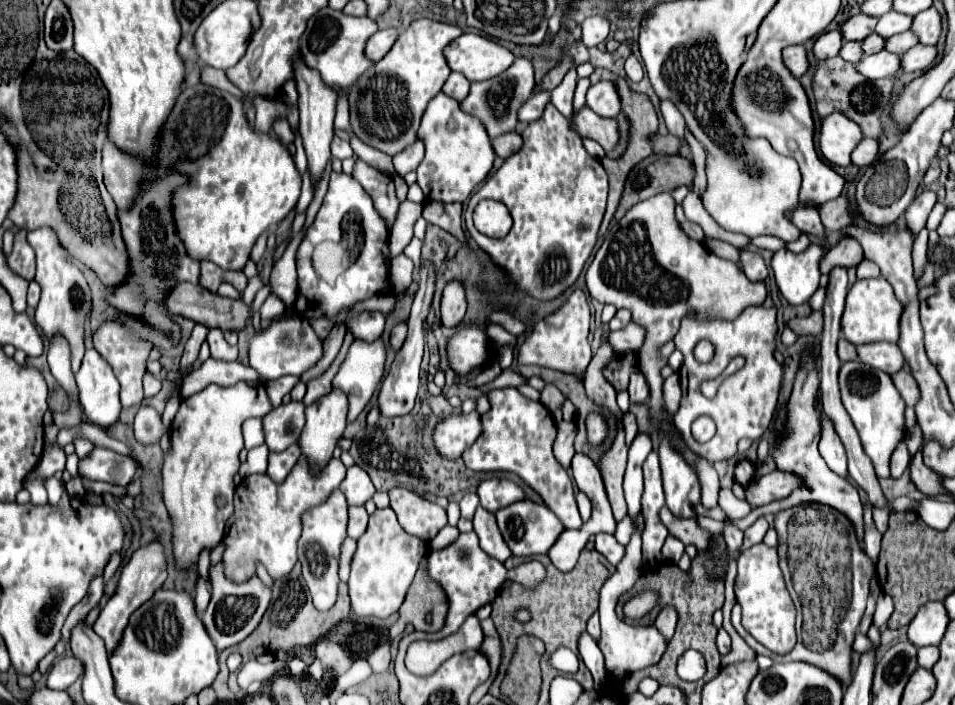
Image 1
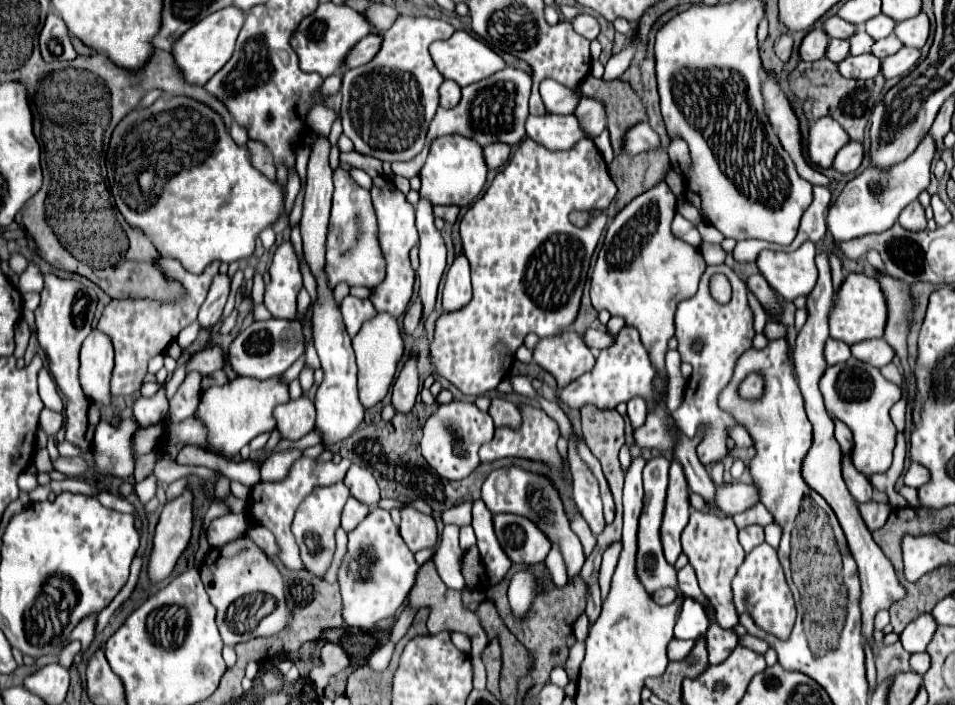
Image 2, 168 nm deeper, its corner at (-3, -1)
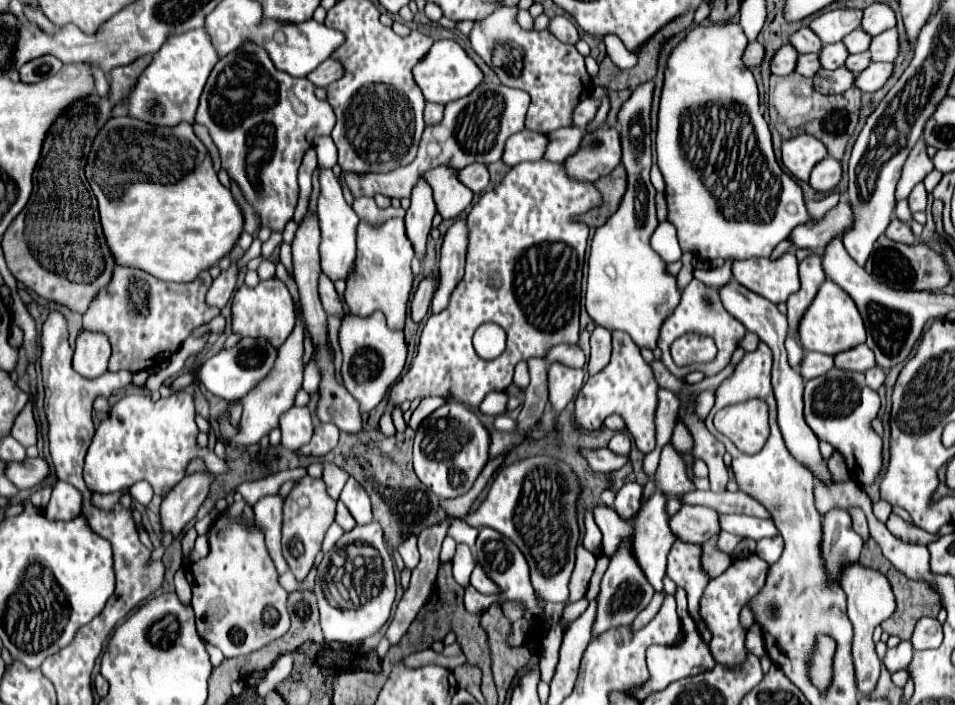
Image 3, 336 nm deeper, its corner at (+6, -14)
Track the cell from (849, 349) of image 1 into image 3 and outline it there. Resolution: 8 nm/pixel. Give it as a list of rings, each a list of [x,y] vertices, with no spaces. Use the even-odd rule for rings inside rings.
[[[805,352],[801,360],[801,376],[805,380],[817,378],[817,374],[825,374],[833,368],[833,356],[827,354],[817,354],[817,352]]]

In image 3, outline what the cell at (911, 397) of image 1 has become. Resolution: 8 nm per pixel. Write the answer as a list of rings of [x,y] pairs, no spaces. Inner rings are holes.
[[[875,366],[873,370],[865,372],[865,378],[867,378],[867,384],[871,386],[871,390],[877,390],[883,384],[883,380],[885,380],[885,372],[879,366]]]

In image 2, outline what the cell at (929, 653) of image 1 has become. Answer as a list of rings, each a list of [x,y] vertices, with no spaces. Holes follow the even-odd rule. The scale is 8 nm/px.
[[[924,651],[924,653],[914,653],[914,655],[910,657],[910,667],[912,667],[912,671],[924,675],[926,669],[930,667],[930,655],[928,655],[926,651]]]

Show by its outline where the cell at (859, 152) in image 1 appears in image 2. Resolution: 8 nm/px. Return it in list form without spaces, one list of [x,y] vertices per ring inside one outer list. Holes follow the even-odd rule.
[[[850,141],[846,147],[842,147],[838,151],[838,157],[834,159],[834,169],[840,171],[840,173],[854,173],[864,161],[864,147],[862,143],[856,143],[856,141]]]

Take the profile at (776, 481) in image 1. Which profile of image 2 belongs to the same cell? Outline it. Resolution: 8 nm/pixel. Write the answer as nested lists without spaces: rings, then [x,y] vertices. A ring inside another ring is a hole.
[[[730,483],[726,487],[720,487],[716,493],[716,505],[732,517],[734,513],[742,513],[758,503],[758,487],[746,485],[746,483]]]

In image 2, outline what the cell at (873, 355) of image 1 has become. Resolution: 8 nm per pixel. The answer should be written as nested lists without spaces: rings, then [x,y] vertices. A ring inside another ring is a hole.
[[[870,339],[870,341],[862,341],[850,347],[852,355],[860,361],[866,361],[874,367],[886,367],[888,363],[892,363],[892,359],[896,357],[894,351],[890,349],[890,345],[886,345],[884,339]]]

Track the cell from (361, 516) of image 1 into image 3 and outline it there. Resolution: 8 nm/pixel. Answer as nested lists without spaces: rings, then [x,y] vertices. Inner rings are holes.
[[[337,500],[335,522],[339,526],[343,526],[345,532],[349,532],[349,530],[355,528],[355,520],[353,520],[353,516],[351,516],[349,510],[345,508],[345,504],[341,500]]]

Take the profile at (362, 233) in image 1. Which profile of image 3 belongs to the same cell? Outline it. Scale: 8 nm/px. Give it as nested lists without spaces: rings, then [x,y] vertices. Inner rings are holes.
[[[319,168],[319,228],[321,228],[321,246],[319,246],[319,256],[321,256],[321,270],[331,278],[331,280],[345,280],[349,272],[353,270],[353,260],[355,260],[355,232],[359,218],[355,210],[345,202],[341,186],[331,170]]]

